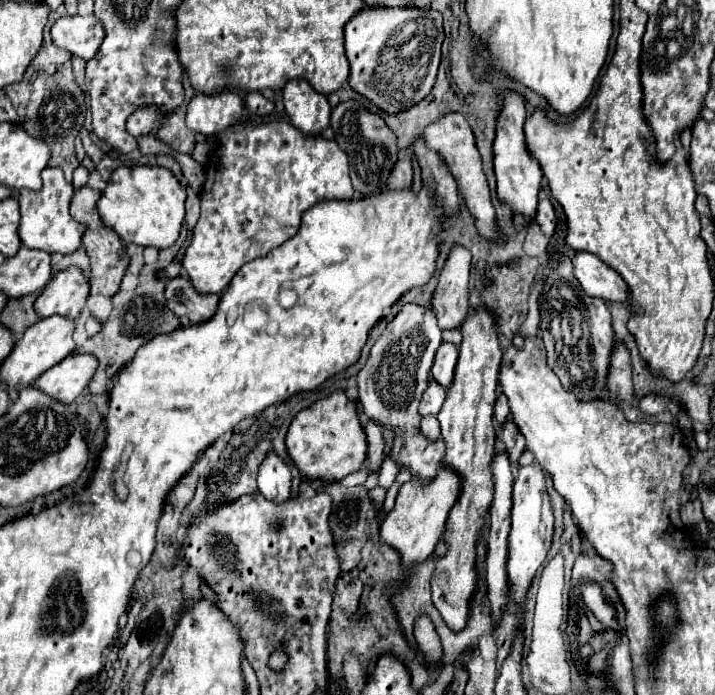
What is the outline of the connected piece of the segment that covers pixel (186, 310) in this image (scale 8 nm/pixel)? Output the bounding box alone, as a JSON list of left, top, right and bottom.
[166,277,220,323]

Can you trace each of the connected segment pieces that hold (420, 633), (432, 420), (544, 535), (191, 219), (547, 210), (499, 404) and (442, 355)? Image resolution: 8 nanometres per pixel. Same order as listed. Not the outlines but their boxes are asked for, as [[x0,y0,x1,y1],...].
[[414,617,442,661],[420,415,440,441],[508,463,554,605],[184,183,200,231],[536,199,556,237],[494,391,510,425],[432,343,458,387]]

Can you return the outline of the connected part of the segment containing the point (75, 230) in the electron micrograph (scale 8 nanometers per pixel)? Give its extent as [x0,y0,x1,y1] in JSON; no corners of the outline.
[18,167,84,253]

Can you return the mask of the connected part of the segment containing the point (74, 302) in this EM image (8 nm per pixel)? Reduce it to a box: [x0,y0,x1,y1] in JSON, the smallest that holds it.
[34,269,90,319]

